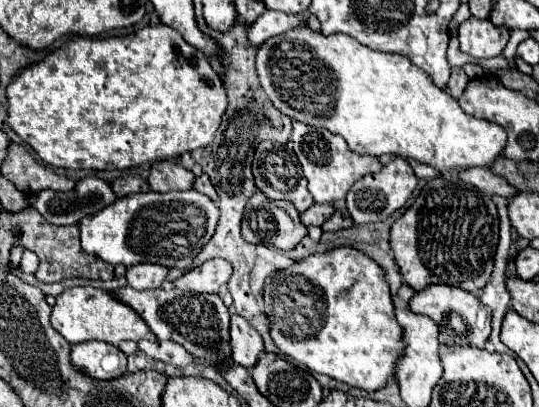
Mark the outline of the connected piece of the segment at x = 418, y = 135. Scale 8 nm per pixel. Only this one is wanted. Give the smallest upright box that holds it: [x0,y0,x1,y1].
[256,28,508,172]

